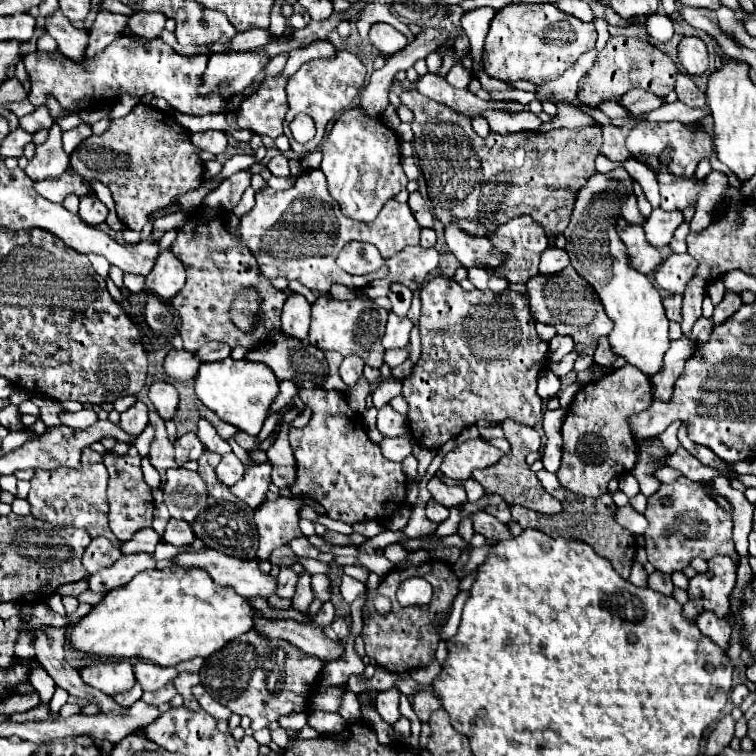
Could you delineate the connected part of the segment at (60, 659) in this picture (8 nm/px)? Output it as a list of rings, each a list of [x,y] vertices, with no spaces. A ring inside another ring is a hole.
[[[49,628],[45,632],[37,632],[35,638],[37,660],[43,664],[47,674],[55,680],[55,684],[65,688],[71,696],[77,696],[87,702],[95,702],[101,708],[101,712],[125,710],[111,696],[87,686],[79,678],[79,672],[73,666],[69,666],[69,662],[65,660],[63,646],[65,646],[65,628]]]

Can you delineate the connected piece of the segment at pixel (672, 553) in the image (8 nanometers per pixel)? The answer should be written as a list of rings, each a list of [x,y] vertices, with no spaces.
[[[679,476],[671,484],[661,484],[661,488],[647,500],[645,518],[649,520],[645,534],[647,558],[659,572],[671,574],[683,570],[695,556],[709,560],[717,554],[737,554],[733,546],[733,520],[711,502],[711,494],[703,490],[701,482]]]

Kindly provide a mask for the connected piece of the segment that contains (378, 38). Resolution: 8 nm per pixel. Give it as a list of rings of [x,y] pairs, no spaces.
[[[375,22],[369,30],[369,40],[371,44],[381,52],[381,54],[395,54],[399,48],[403,48],[407,44],[407,36],[401,34],[399,30],[395,30],[389,24],[383,22]]]

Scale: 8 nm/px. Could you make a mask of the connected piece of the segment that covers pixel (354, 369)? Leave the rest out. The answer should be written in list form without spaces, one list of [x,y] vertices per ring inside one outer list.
[[[347,356],[347,358],[343,358],[341,368],[339,368],[341,380],[343,380],[347,386],[355,386],[357,380],[361,378],[361,374],[363,374],[363,368],[365,368],[363,358],[359,358],[359,356]]]

